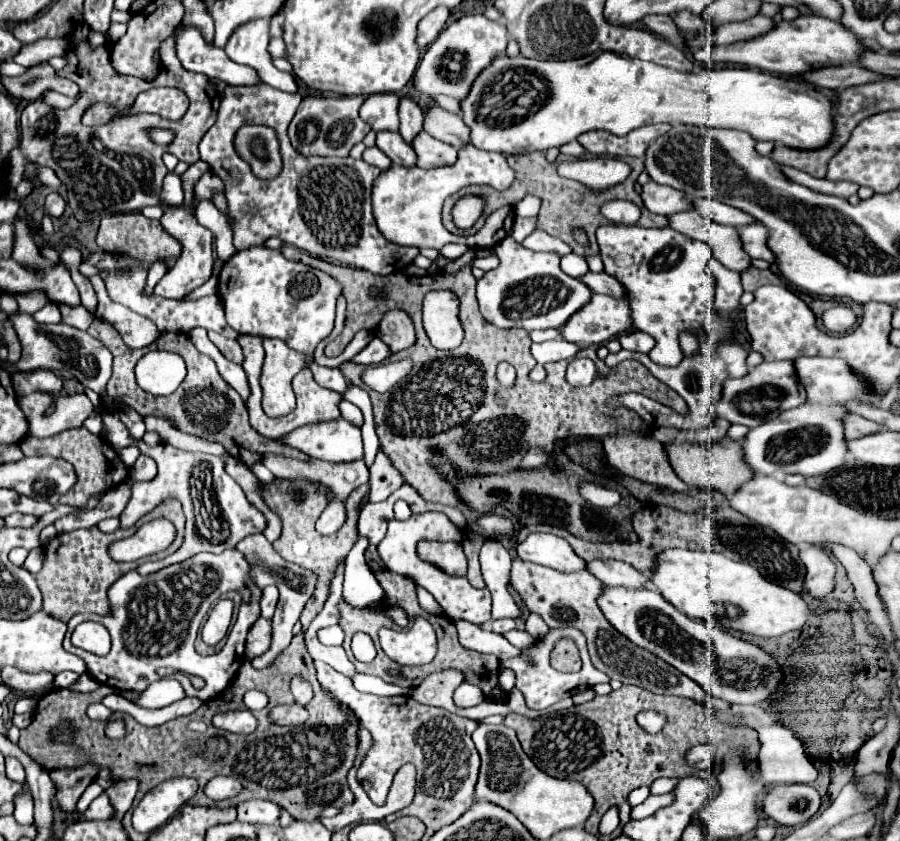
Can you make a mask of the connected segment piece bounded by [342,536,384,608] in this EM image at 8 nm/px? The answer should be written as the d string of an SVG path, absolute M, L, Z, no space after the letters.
M360 536L354 548L348 552L346 558L346 574L344 574L344 600L358 608L368 608L384 598L384 592L374 578L374 574L368 570L368 564L364 560L364 552L368 548L368 538Z

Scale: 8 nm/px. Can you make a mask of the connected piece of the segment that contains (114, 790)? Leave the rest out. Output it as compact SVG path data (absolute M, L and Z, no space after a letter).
M116 780L108 790L108 796L110 796L110 804L114 808L114 814L112 814L112 820L122 820L124 814L132 808L132 802L136 798L136 792L138 792L138 782L132 780Z

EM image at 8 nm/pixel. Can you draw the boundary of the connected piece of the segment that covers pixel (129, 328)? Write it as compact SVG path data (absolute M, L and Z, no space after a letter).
M100 276L89 278L98 297L98 318L110 322L130 348L142 348L158 338L160 332L152 320L112 302Z

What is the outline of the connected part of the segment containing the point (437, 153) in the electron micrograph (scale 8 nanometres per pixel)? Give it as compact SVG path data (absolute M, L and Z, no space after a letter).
M420 132L412 140L412 148L418 156L416 166L418 168L436 168L456 162L456 150L450 148L450 144L440 144L442 140L434 140L434 136L428 136L426 132Z

